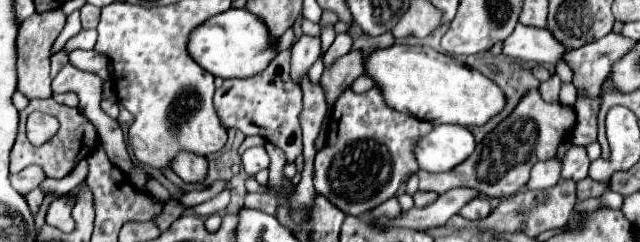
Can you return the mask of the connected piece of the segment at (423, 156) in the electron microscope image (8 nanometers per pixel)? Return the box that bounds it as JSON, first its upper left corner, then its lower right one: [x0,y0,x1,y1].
[413,125,475,171]

